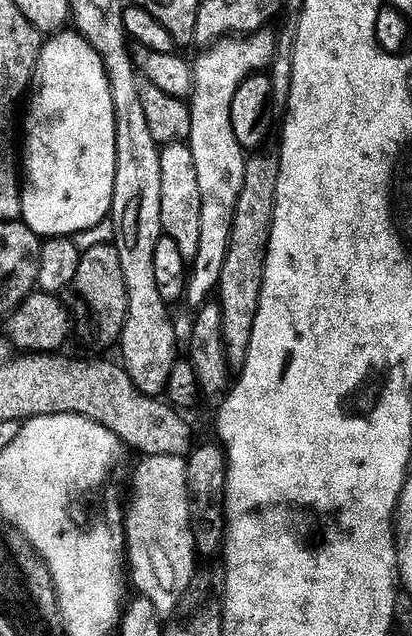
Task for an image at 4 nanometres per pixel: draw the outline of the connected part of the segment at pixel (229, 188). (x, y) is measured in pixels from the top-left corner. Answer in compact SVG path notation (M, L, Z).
M270 30L251 32L245 36L223 38L217 44L211 44L201 53L198 61L193 61L194 90L189 97L190 135L188 143L192 150L192 158L196 162L196 179L200 181L200 242L199 250L190 264L190 277L187 279L185 301L201 306L217 291L220 274L223 273L224 258L229 250L229 238L232 234L233 215L236 214L237 199L240 198L241 187L244 186L245 166L248 159L240 142L236 142L236 134L232 130L232 98L236 98L236 90L242 83L255 74L262 74L274 63L278 41Z

